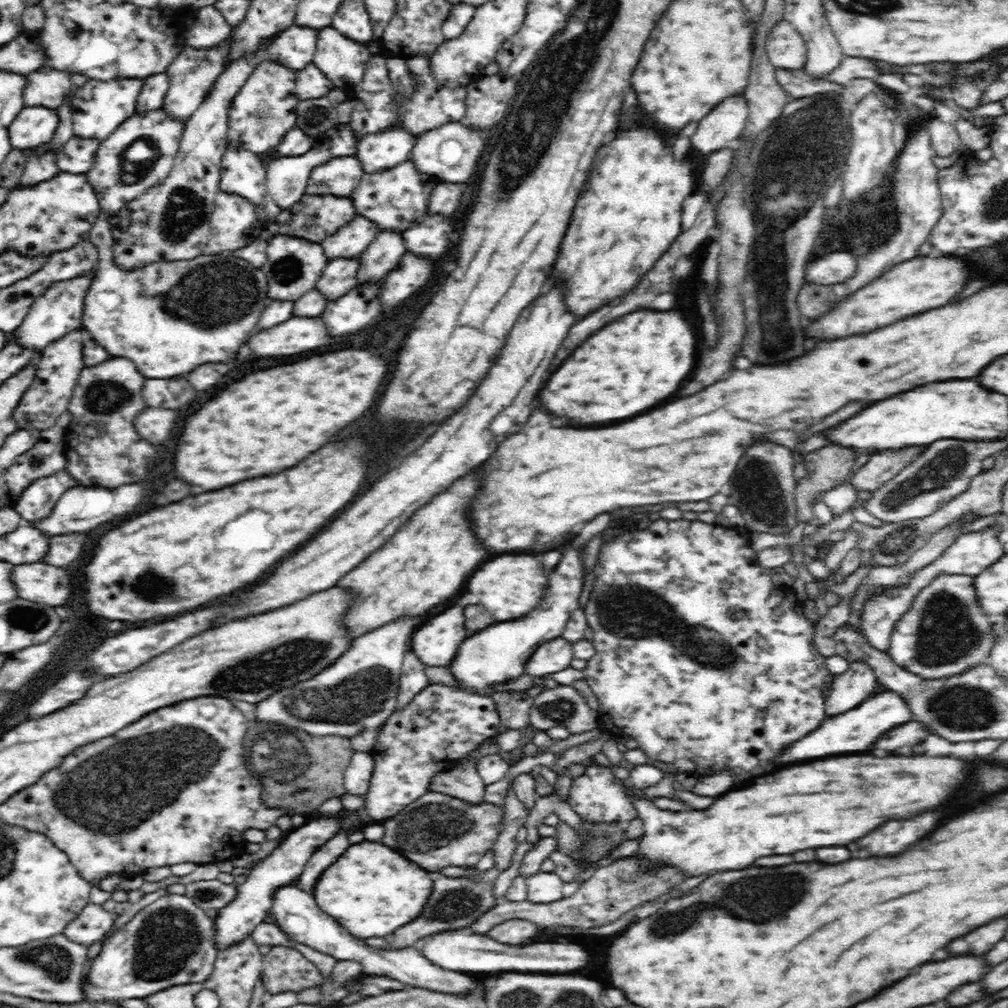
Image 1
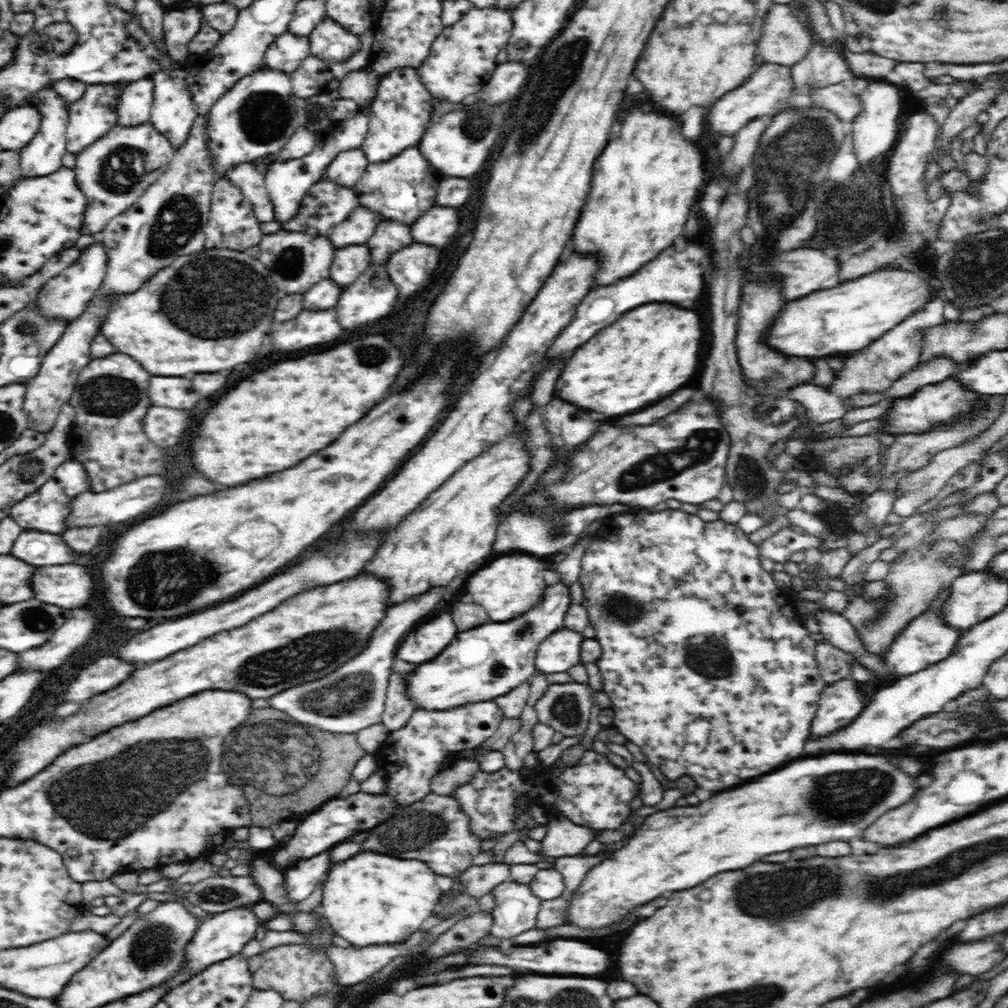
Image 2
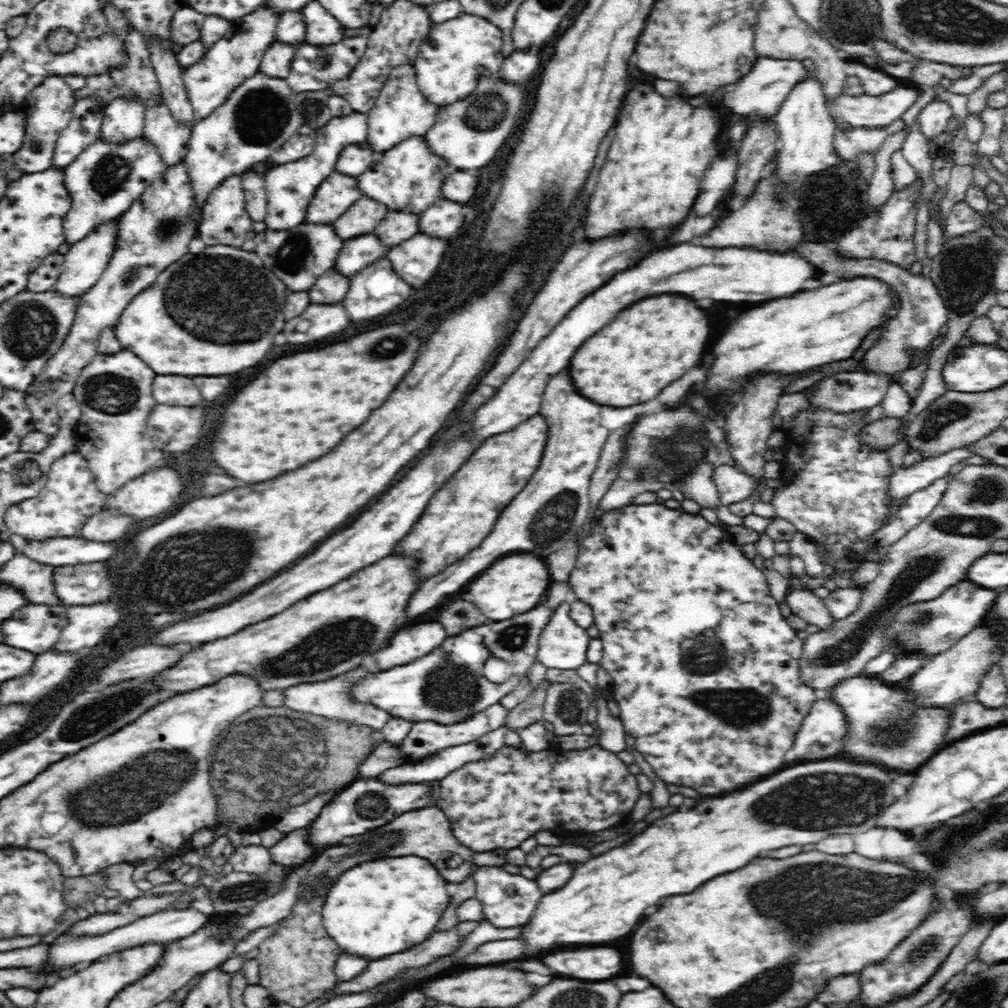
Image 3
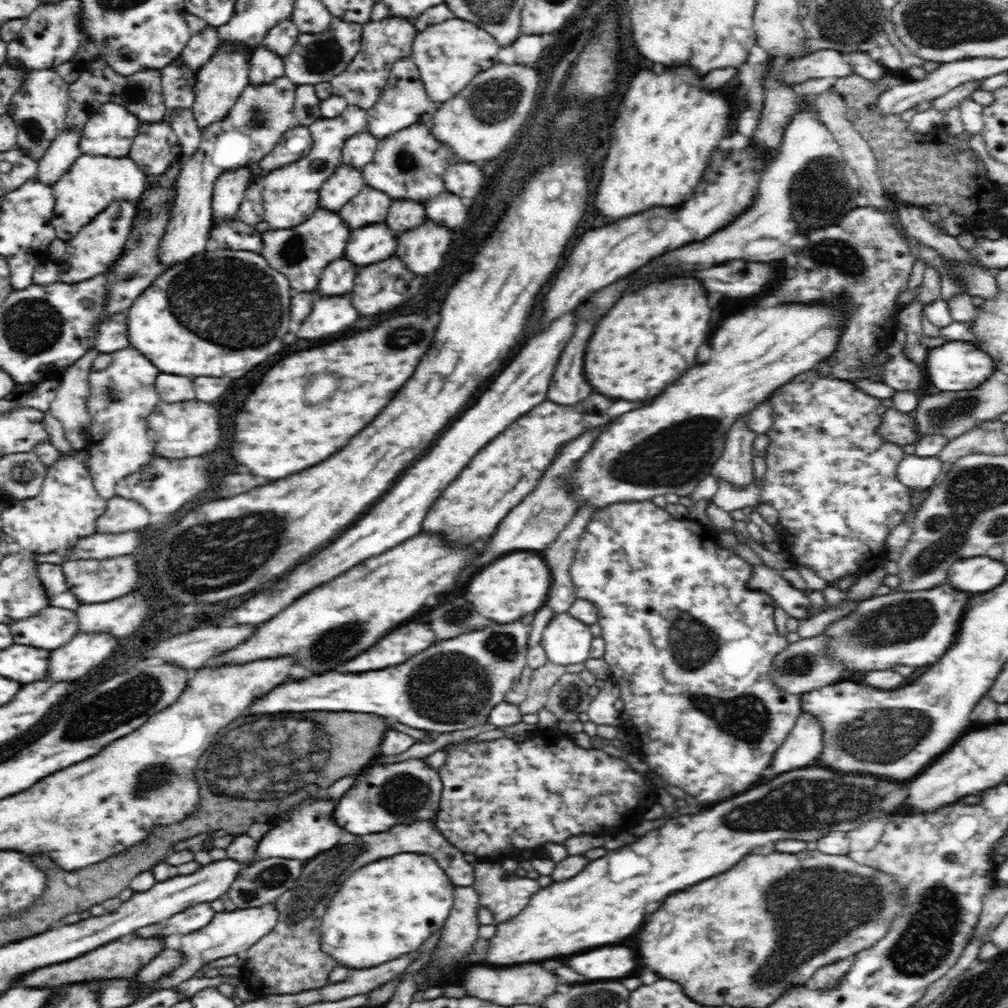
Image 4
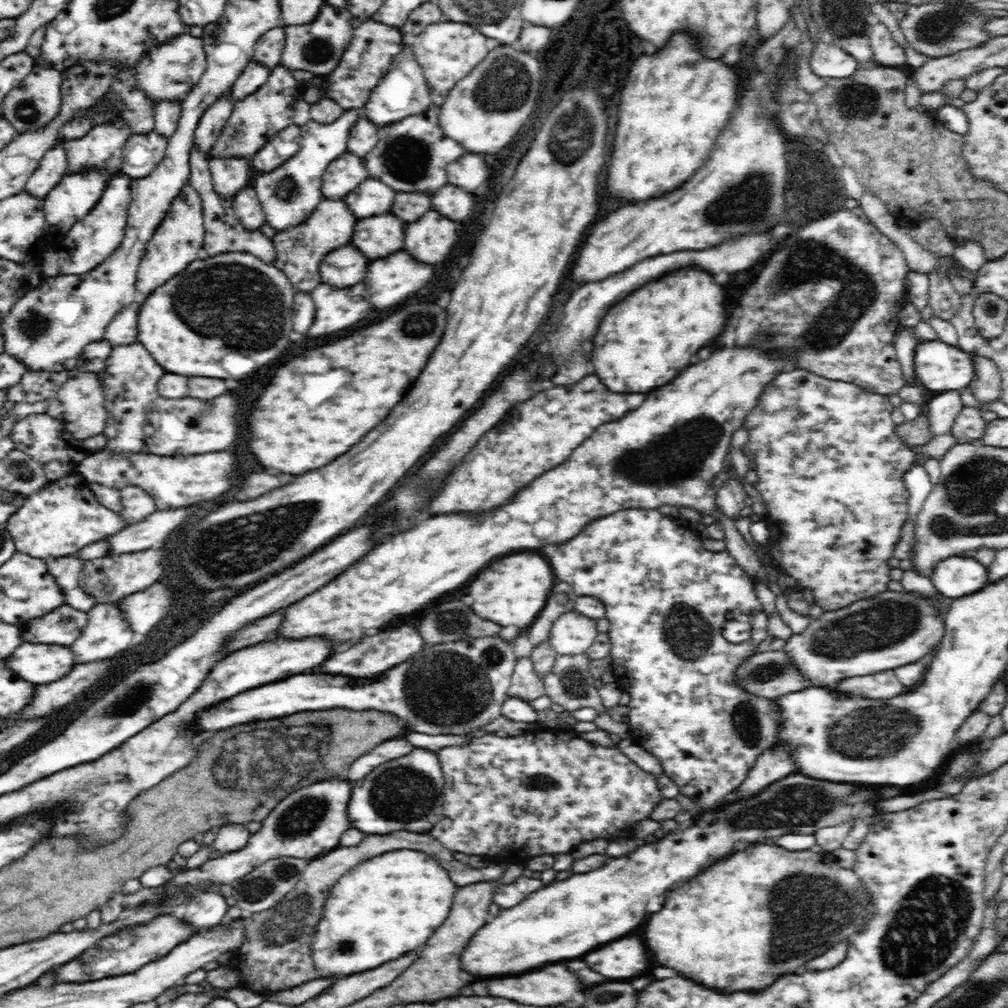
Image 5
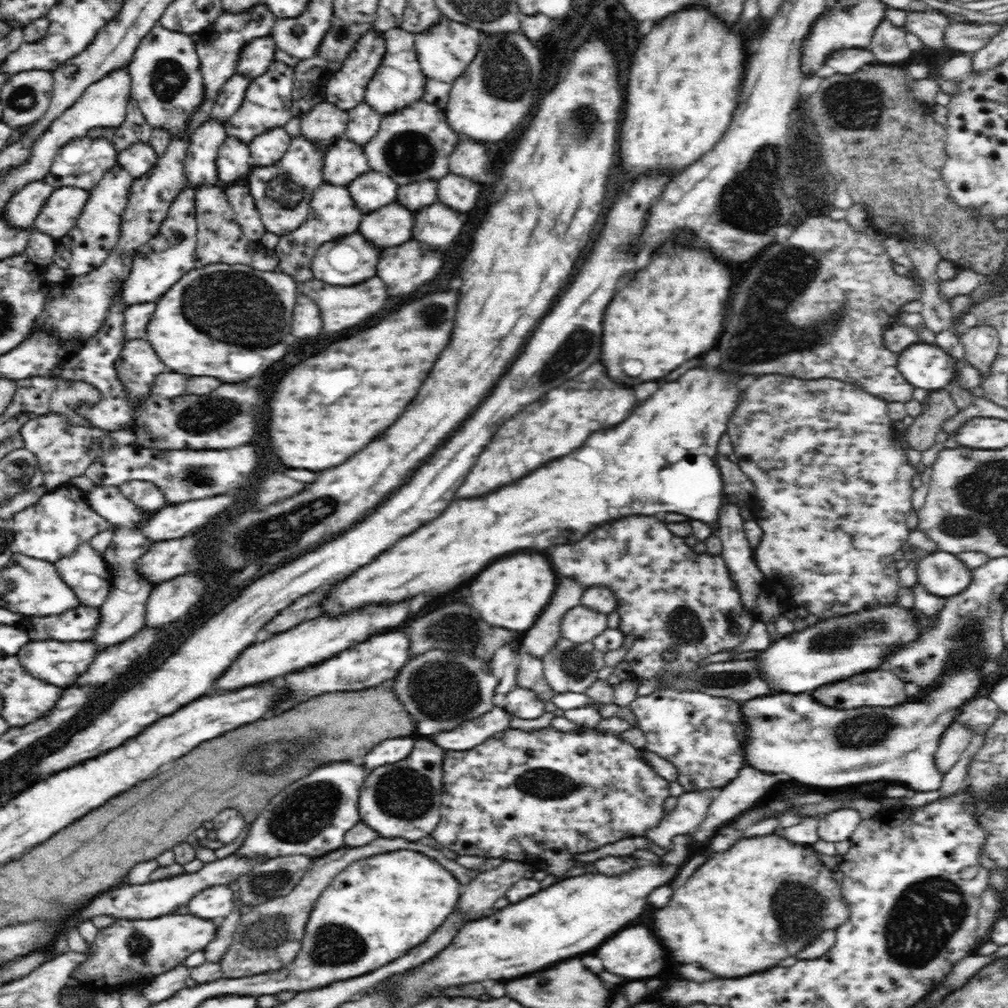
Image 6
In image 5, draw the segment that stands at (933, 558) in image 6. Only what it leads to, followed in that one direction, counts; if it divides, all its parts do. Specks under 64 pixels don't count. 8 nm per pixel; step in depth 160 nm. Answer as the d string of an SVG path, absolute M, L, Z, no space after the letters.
M950 556L932 570L932 585L949 599L975 594L989 585L988 568L972 556Z

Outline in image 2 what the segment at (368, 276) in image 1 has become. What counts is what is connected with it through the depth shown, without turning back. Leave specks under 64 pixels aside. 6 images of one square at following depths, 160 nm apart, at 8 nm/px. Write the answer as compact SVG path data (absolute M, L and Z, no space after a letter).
M384 220L378 224L374 236L368 240L372 262L384 264L396 250L400 250L412 242L414 242L414 238L410 234L408 224L394 224L394 220Z

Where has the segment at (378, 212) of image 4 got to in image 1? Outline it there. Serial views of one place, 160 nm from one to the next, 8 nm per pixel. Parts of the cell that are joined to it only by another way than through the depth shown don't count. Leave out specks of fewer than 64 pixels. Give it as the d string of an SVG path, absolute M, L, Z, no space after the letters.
M356 216L350 224L342 226L336 234L326 237L326 240L321 242L323 254L330 260L360 256L368 248L368 244L376 238L376 234L378 228L374 228L370 220L366 220L364 216Z

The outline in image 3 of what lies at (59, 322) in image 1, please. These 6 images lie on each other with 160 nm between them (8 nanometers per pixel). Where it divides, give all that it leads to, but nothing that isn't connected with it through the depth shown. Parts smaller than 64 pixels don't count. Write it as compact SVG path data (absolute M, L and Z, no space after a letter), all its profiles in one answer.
M119 216L106 220L106 223L99 225L90 235L69 245L68 251L63 254L61 273L53 286L54 292L63 296L81 296L96 284L113 255L118 236L118 220Z

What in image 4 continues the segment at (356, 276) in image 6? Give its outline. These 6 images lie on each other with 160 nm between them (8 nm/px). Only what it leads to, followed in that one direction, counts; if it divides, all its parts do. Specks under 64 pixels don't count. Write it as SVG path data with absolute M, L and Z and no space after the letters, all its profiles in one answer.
M338 258L324 268L318 292L328 294L328 296L352 292L354 280L356 280L356 268L350 268L350 264L346 264L346 260Z

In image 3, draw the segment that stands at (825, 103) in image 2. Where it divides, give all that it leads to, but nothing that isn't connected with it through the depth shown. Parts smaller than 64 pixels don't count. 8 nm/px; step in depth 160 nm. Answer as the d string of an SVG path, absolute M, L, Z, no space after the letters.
M900 83L897 88L884 95L850 96L844 93L842 98L827 104L827 107L831 116L842 119L852 127L885 127L901 118L907 108L914 106L920 94L918 86L911 88Z

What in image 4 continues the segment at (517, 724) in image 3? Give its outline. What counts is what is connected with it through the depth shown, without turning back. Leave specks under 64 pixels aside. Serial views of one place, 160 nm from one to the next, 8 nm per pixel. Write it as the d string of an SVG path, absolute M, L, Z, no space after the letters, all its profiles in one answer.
M546 660L542 666L533 669L529 686L526 688L526 698L519 705L520 713L522 715L538 713L539 710L545 708L550 688L557 683L562 674L567 672L580 673L585 668L585 661L562 666L562 664Z

